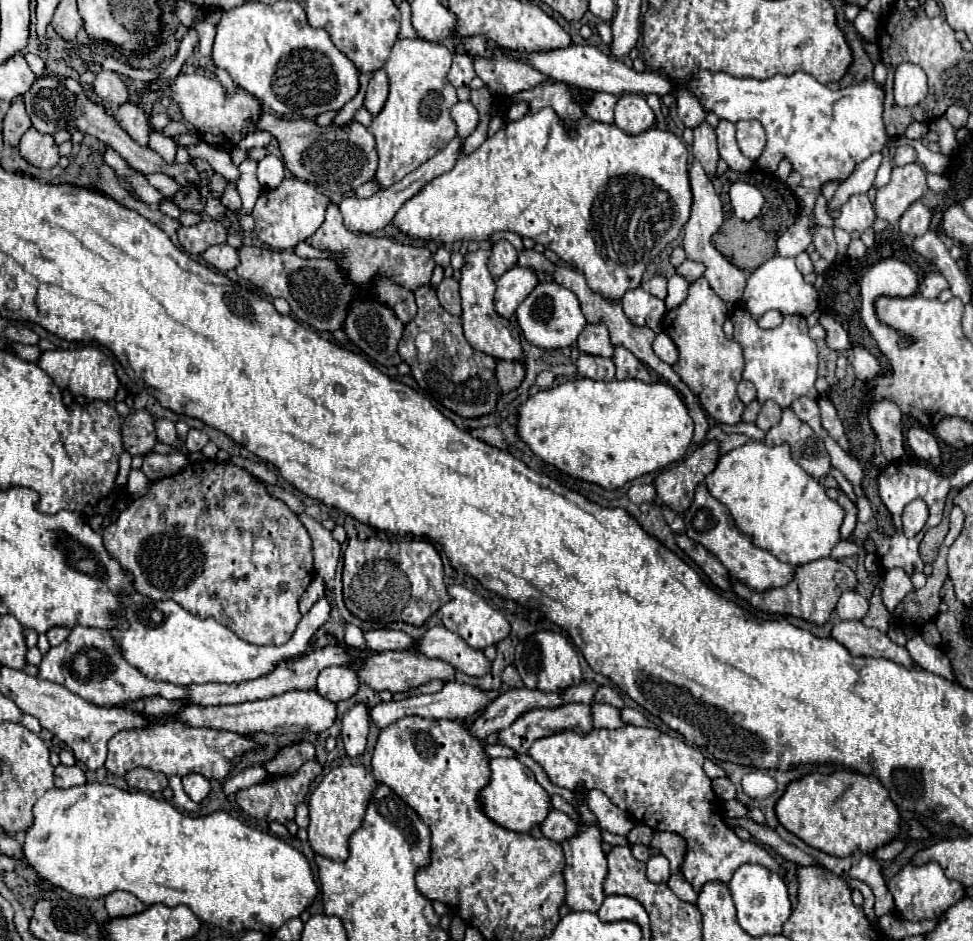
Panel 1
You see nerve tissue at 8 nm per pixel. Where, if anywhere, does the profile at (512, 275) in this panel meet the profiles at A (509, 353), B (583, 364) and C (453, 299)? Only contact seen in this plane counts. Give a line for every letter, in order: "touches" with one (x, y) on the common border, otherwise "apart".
A: touches (494, 306)
B: apart
C: apart

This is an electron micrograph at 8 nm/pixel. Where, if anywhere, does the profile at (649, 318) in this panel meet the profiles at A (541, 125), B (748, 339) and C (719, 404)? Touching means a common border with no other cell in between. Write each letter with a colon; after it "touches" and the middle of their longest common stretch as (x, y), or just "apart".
A: touches (628, 290)
B: apart
C: touches (662, 318)

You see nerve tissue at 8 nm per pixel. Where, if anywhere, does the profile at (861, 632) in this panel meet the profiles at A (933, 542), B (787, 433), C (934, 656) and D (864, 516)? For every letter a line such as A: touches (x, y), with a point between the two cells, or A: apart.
A: apart
B: apart
C: touches (913, 658)
D: apart

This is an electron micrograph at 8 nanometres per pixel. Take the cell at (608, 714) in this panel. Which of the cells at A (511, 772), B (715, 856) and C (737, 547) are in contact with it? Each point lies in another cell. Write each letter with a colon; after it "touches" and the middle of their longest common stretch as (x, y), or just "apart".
A: apart
B: touches (608, 728)
C: apart

